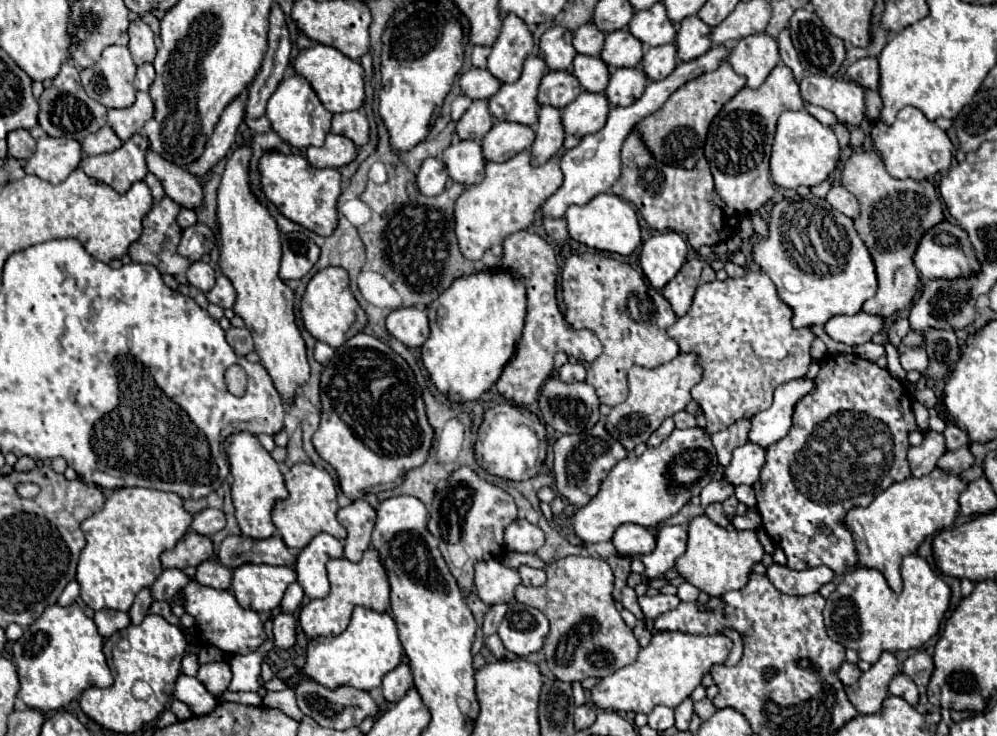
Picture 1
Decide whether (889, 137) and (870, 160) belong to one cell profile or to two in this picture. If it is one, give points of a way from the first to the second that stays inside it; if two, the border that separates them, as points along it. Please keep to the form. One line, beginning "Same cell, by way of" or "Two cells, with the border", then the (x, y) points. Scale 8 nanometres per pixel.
Two cells, with the border (875, 148), (880, 152), (886, 171), (892, 177), (901, 180), (915, 179), (919, 182), (931, 180)

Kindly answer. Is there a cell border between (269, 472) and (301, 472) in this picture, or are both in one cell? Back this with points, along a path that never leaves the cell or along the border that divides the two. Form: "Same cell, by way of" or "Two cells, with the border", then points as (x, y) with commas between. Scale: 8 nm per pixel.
Two cells, with the border (277, 533), (276, 526), (272, 521), (272, 509), (278, 499), (288, 496), (288, 490), (283, 478), (283, 469)

